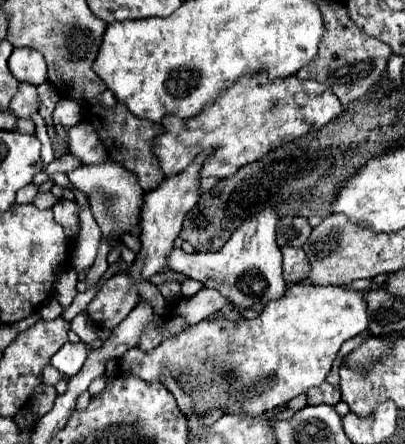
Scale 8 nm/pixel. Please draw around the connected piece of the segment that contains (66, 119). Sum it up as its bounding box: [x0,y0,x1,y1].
[52,99,82,129]

